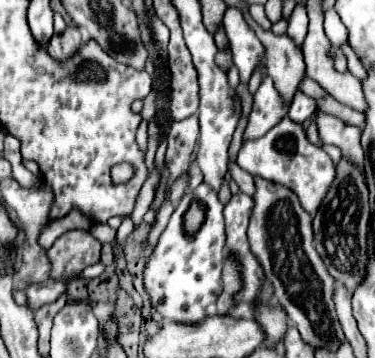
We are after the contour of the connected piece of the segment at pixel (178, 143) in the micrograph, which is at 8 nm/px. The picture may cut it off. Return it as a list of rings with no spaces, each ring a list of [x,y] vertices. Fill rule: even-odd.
[[[196,115],[184,119],[184,121],[174,121],[170,135],[168,135],[168,151],[166,151],[166,163],[170,169],[170,181],[168,185],[184,173],[184,169],[190,163],[190,157],[196,149],[196,139],[198,139],[198,121]]]

